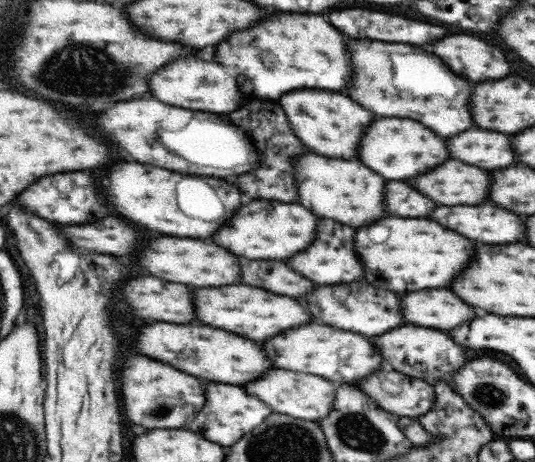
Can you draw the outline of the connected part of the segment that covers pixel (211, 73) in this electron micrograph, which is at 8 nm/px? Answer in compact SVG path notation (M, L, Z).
M199 56L181 57L179 61L165 65L165 69L159 69L159 73L151 77L149 87L153 97L157 97L159 101L193 111L231 113L243 101L243 95L239 93L235 79L229 77L221 65L207 63L199 59Z

